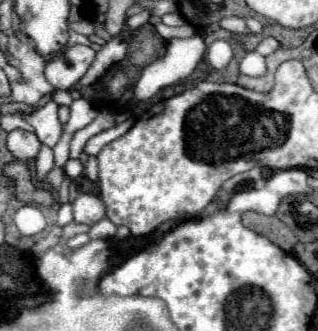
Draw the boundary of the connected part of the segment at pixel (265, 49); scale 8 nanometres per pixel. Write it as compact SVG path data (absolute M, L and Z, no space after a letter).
M265 37L261 43L259 43L259 47L257 47L257 53L259 55L263 55L263 57L267 57L267 55L271 55L273 51L277 51L279 49L279 41L277 39L273 39L273 37Z

